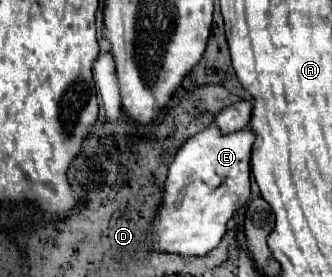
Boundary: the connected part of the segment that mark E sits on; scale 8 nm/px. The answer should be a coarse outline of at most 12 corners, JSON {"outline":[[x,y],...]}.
{"outline":[[252,100],[170,164],[154,248],[204,256],[250,200]]}

